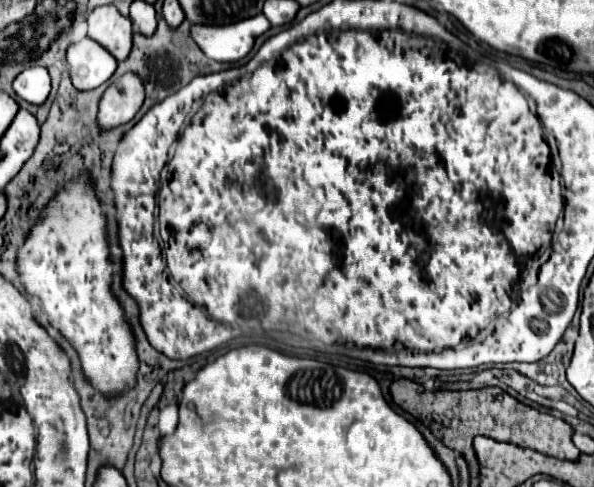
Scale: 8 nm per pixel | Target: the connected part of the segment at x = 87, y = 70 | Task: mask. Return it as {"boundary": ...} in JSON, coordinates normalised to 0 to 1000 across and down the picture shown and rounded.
{"boundary":[[[153,78],[120,90],[113,103],[113,127],[120,144],[120,168],[130,185],[157,185],[170,177],[197,140],[197,123]]]}

